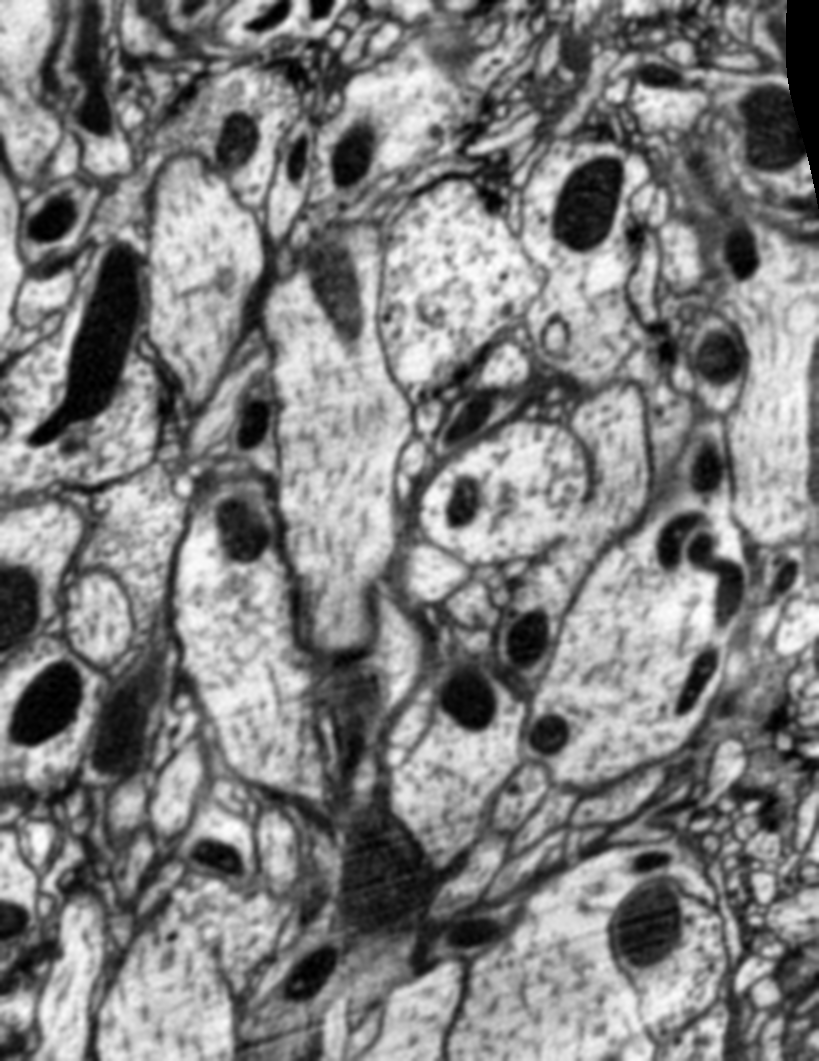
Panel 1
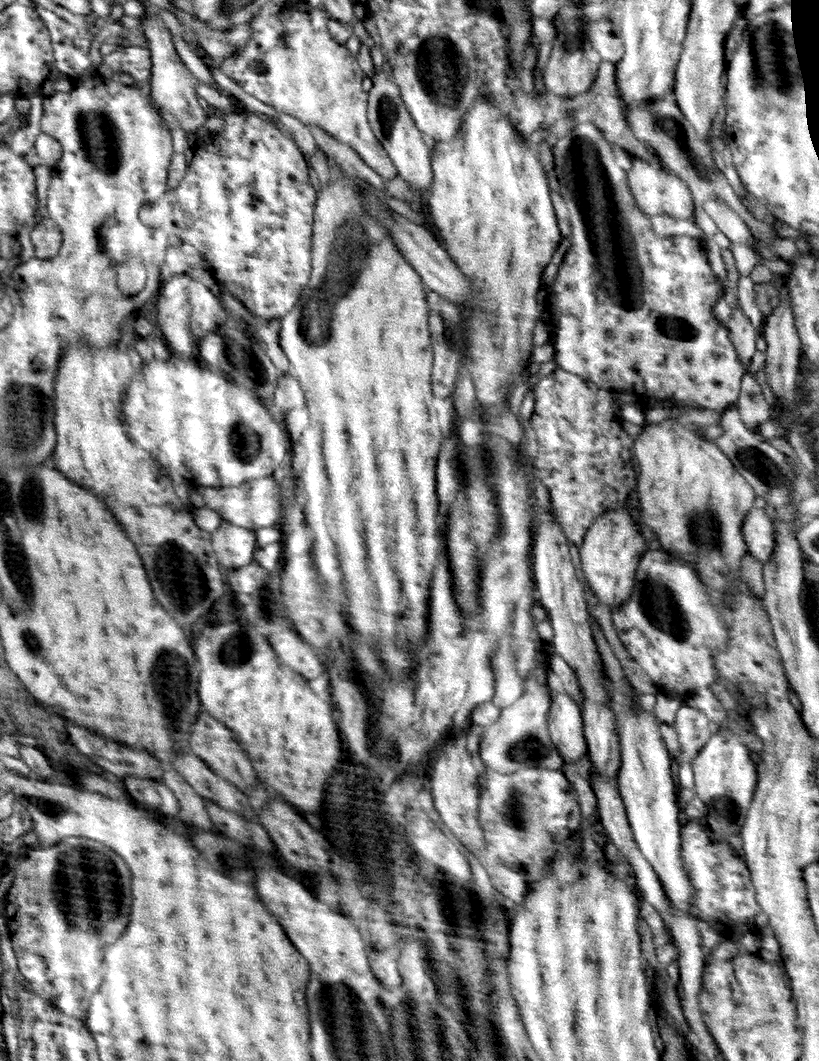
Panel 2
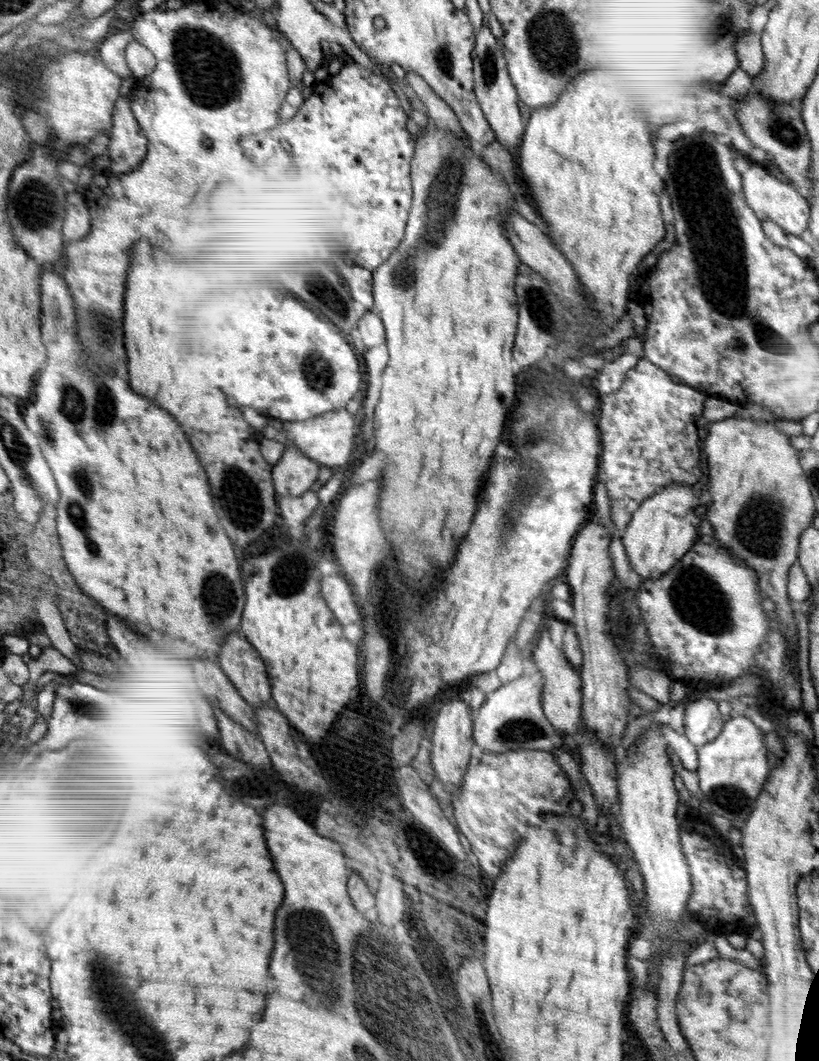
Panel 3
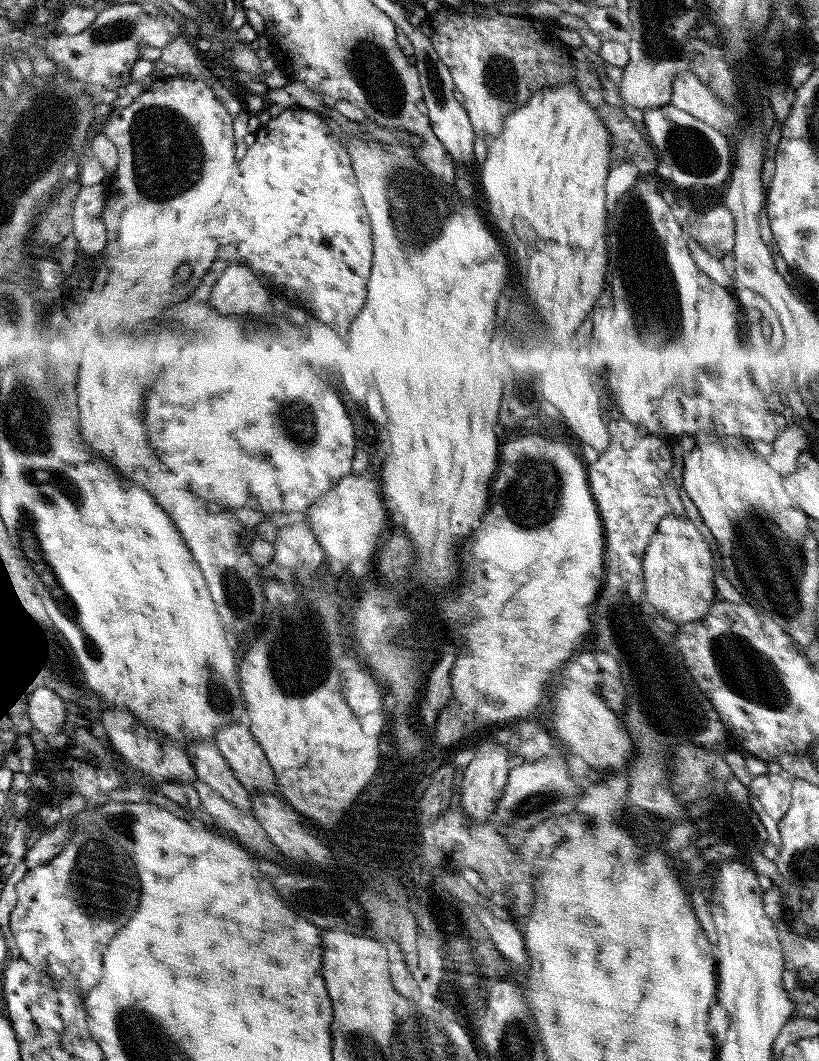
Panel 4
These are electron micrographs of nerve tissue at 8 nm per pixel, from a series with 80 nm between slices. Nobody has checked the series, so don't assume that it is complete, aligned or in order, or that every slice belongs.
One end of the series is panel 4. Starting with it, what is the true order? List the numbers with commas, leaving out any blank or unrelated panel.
4, 1, 3, 2

